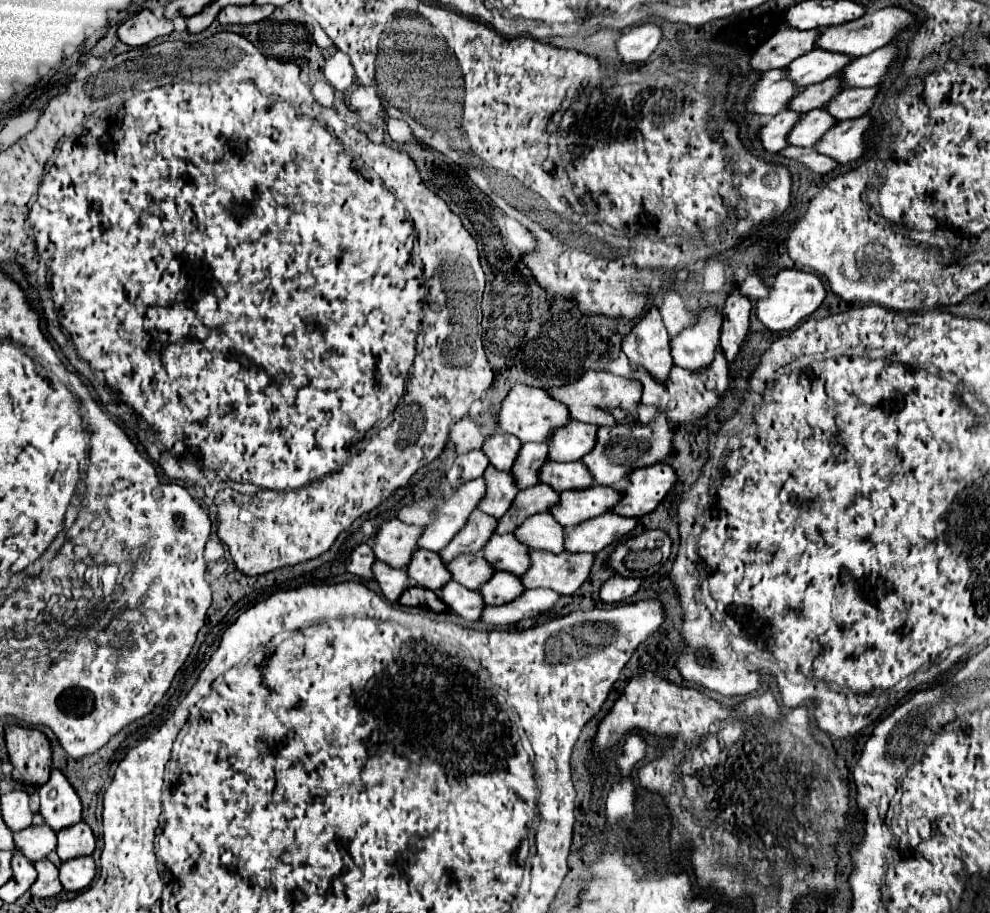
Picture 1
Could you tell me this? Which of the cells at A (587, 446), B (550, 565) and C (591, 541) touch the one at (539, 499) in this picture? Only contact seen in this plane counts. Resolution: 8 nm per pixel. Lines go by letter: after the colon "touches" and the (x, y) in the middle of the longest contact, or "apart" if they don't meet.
A: apart
B: apart
C: apart

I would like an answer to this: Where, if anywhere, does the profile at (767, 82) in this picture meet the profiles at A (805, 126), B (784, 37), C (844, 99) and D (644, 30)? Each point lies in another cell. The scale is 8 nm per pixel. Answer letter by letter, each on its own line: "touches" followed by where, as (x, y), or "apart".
A: apart
B: touches (774, 68)
C: apart
D: apart

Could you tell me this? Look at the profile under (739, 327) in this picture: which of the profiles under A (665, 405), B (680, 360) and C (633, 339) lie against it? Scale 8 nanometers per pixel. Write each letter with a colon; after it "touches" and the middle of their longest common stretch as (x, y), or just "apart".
A: touches (724, 356)
B: touches (720, 331)
C: apart

